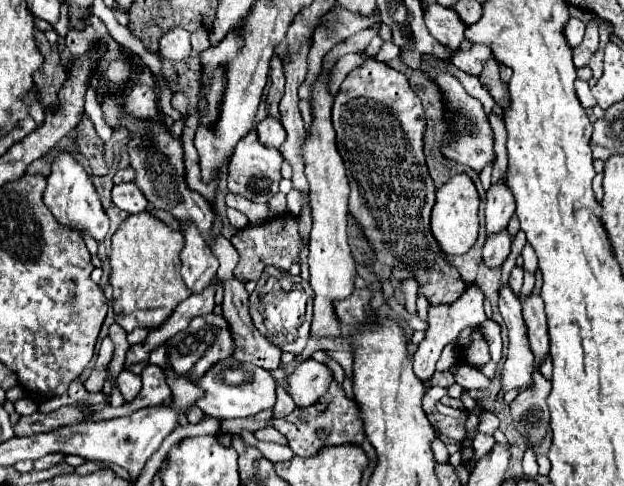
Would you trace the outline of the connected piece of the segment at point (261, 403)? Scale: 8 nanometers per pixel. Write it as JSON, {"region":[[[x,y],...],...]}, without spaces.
{"region":[[[223,360],[199,380],[199,388],[205,390],[203,400],[199,400],[199,408],[213,418],[241,418],[255,416],[257,412],[271,410],[277,402],[277,382],[269,370],[263,370],[253,364],[239,364],[239,360]]]}

